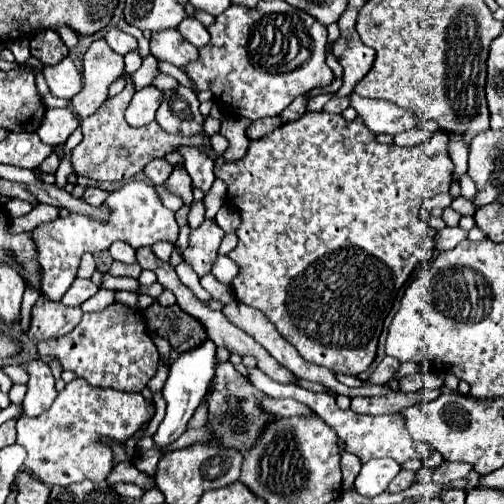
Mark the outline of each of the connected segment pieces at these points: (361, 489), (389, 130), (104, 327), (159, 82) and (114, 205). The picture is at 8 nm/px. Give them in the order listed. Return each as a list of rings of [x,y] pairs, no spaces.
[[[379,458],[379,460],[365,462],[361,466],[359,476],[355,478],[355,490],[361,496],[373,498],[373,496],[385,492],[385,488],[399,474],[399,470],[401,470],[401,466],[391,458]]]
[[[351,94],[351,106],[365,120],[365,126],[375,134],[399,134],[415,128],[421,118],[415,118],[411,110],[403,110],[387,100],[371,100]]]
[[[111,304],[101,312],[83,314],[81,322],[63,338],[37,344],[39,356],[53,356],[61,362],[63,370],[71,370],[81,378],[87,378],[93,386],[115,388],[123,392],[141,392],[155,376],[159,354],[153,346],[141,312]]]
[[[159,72],[159,74],[153,78],[151,86],[157,86],[159,90],[171,90],[171,88],[177,86],[177,80],[171,78],[171,76],[167,76],[167,74],[161,74],[161,72]]]
[[[131,180],[111,192],[103,206],[109,210],[109,218],[91,218],[87,214],[71,212],[65,218],[55,218],[53,222],[43,222],[31,230],[35,250],[37,250],[37,264],[39,264],[39,288],[45,298],[59,302],[67,288],[73,284],[81,256],[83,254],[97,254],[107,250],[115,240],[127,242],[131,248],[139,250],[143,246],[153,246],[155,242],[171,242],[175,244],[179,236],[179,226],[175,222],[175,214],[167,210],[151,184]]]

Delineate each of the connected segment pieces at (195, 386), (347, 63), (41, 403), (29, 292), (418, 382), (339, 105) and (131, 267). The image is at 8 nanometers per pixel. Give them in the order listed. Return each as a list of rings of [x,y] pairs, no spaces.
[[[211,340],[203,342],[201,346],[197,346],[195,350],[189,350],[185,354],[181,354],[175,364],[169,368],[169,378],[163,386],[163,396],[167,400],[167,414],[163,418],[163,422],[159,424],[157,432],[153,434],[153,442],[155,446],[147,452],[139,452],[135,458],[133,458],[133,466],[147,474],[147,476],[155,476],[155,470],[157,470],[157,462],[163,458],[163,450],[175,442],[185,430],[187,430],[187,422],[191,420],[193,412],[197,410],[197,406],[201,404],[201,400],[205,398],[207,394],[207,384],[211,382],[211,378],[215,376],[215,364],[217,364],[217,358],[215,358],[215,344]]]
[[[339,22],[339,38],[333,42],[333,56],[343,66],[343,86],[335,96],[349,96],[355,84],[371,70],[375,60],[375,50],[367,48],[357,30],[355,22]]]
[[[31,360],[27,366],[29,382],[27,382],[27,394],[23,400],[23,412],[27,416],[39,416],[43,414],[55,400],[55,378],[49,370],[49,366],[41,360]]]
[[[27,286],[25,288],[25,294],[23,294],[23,304],[21,304],[21,328],[23,328],[23,332],[27,330],[27,326],[29,326],[29,312],[31,312],[31,308],[33,308],[33,304],[39,300],[39,290],[33,290],[31,286]]]
[[[411,374],[411,376],[405,376],[399,380],[401,384],[401,390],[403,392],[417,392],[423,388],[423,380],[421,380],[421,374]]]
[[[331,98],[331,100],[323,106],[323,110],[329,112],[329,114],[341,114],[347,106],[349,106],[349,98]]]
[[[113,262],[109,274],[115,277],[131,277],[139,278],[141,274],[141,266],[135,262],[135,264],[123,264],[123,262]]]

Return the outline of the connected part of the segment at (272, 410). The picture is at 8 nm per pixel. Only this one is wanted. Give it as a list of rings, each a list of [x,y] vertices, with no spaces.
[[[261,398],[259,400],[259,406],[263,406],[263,410],[267,410],[269,414],[275,414],[275,416],[295,416],[295,414],[311,414],[311,408],[301,404],[301,402],[295,402],[295,400],[283,400],[283,398]]]

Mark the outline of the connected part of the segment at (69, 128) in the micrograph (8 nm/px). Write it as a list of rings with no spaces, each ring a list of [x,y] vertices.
[[[55,108],[55,110],[47,110],[45,118],[37,130],[39,138],[49,144],[49,146],[61,146],[67,142],[67,138],[71,136],[71,132],[79,126],[77,116],[73,114],[73,110],[69,108]]]

